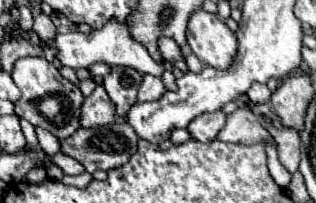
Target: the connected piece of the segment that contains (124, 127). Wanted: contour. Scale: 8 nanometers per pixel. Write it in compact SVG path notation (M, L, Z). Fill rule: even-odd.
M114 122L102 128L78 128L70 138L60 140L62 152L66 156L76 158L80 164L86 166L86 170L110 170L126 164L126 160L134 154L134 148L138 146L138 136L126 122Z

